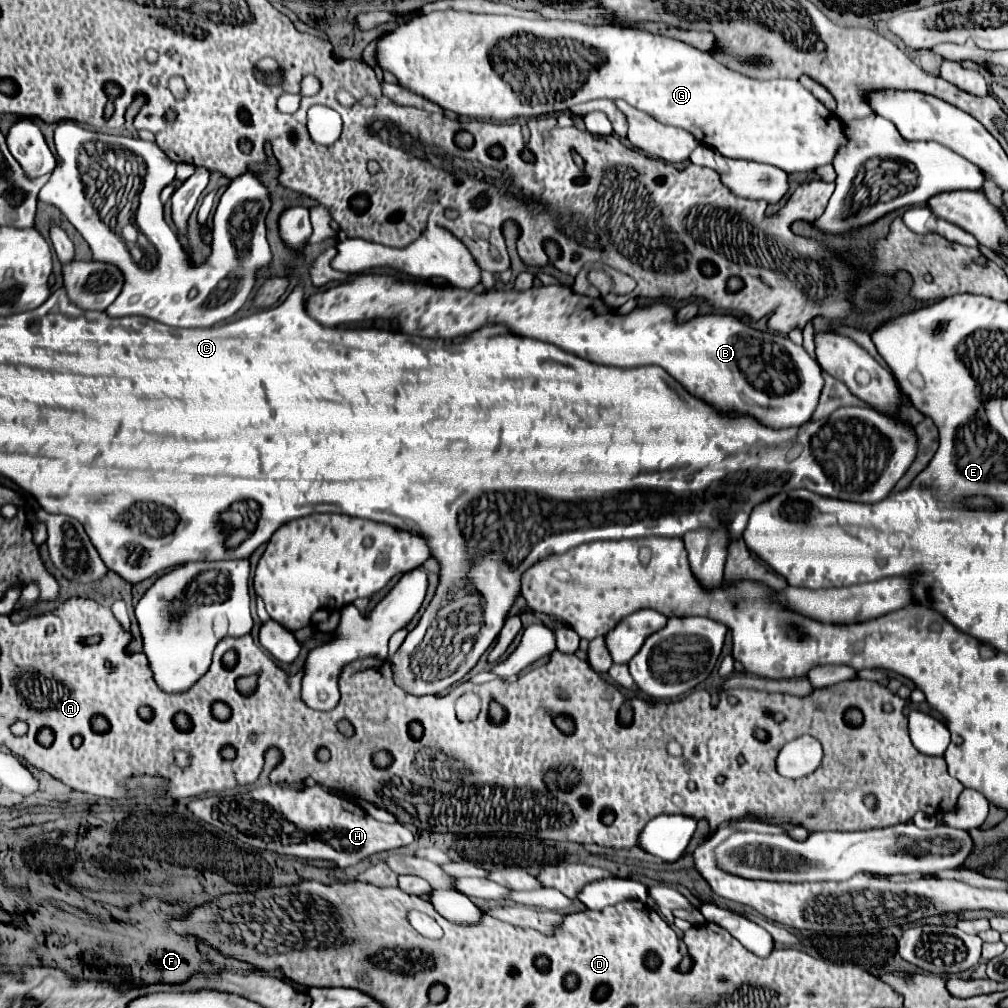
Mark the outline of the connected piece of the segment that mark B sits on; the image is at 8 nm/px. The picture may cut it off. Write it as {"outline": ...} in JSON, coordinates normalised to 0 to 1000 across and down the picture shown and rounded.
{"outline":[[[355,272],[347,280],[339,280],[325,288],[313,290],[304,298],[304,310],[308,315],[319,323],[335,325],[343,321],[359,321],[369,317],[395,317],[397,329],[419,335],[438,335],[448,337],[462,333],[482,321],[498,321],[508,331],[532,335],[544,341],[550,341],[565,351],[571,351],[579,357],[613,363],[613,365],[631,365],[641,361],[657,363],[667,375],[671,375],[685,391],[696,395],[712,407],[736,407],[760,423],[780,425],[796,423],[804,417],[806,409],[812,403],[815,391],[817,375],[813,361],[800,349],[798,343],[788,341],[782,333],[754,329],[738,321],[736,315],[726,312],[694,312],[681,319],[673,319],[673,308],[659,298],[651,298],[645,304],[631,304],[625,312],[611,312],[611,306],[603,304],[593,296],[593,308],[589,304],[591,296],[569,292],[565,284],[546,282],[546,284],[528,284],[526,288],[484,288],[472,292],[470,288],[458,288],[448,284],[429,284],[425,280],[397,276],[389,272]]]}

